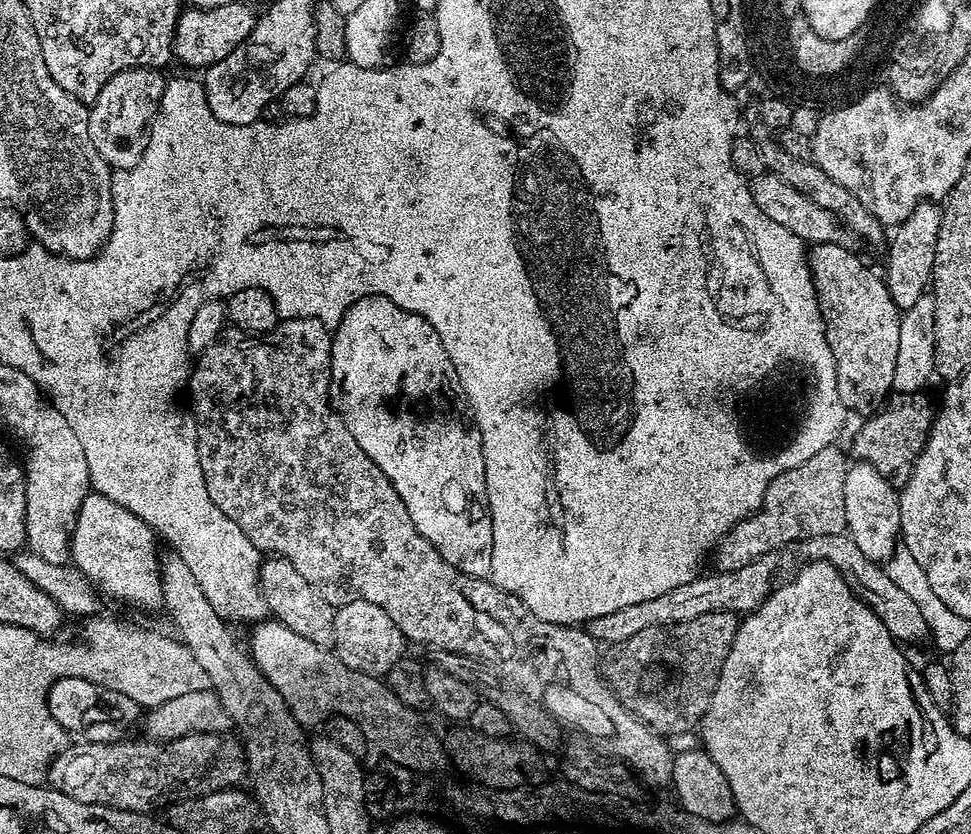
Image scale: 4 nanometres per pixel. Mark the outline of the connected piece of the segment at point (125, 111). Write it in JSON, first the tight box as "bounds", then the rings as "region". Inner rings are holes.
{"bounds":[84,68,165,160],"region":[[[121,68],[110,74],[95,91],[95,98],[84,114],[85,139],[99,159],[114,160],[136,137],[141,137],[156,113],[165,77],[157,69]]]}

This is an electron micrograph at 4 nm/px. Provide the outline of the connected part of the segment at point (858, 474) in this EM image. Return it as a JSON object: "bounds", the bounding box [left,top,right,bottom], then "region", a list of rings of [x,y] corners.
{"bounds":[841,463,900,562],"region":[[[853,463],[844,476],[841,498],[844,510],[844,528],[861,555],[873,562],[884,562],[898,548],[900,531],[900,509],[898,496],[889,481],[868,464]]]}

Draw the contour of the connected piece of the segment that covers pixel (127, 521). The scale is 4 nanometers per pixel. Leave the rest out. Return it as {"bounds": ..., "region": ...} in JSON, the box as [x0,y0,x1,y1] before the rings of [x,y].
{"bounds":[70,491,158,604],"region":[[[89,491],[78,510],[76,522],[72,525],[70,560],[74,567],[92,583],[97,593],[104,595],[105,592],[116,600],[129,600],[132,604],[140,604],[152,599],[155,601],[158,596],[158,574],[155,565],[154,568],[152,566],[150,538],[152,539],[151,529],[142,518],[118,506],[116,502],[110,502],[110,498]]]}

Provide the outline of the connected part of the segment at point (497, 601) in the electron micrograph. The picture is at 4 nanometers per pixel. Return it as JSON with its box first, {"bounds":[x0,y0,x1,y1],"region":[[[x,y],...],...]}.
{"bounds":[186,318,672,786],"region":[[[316,318],[281,319],[275,325],[280,334],[274,334],[270,342],[263,334],[260,334],[260,342],[268,344],[268,346],[258,346],[246,356],[224,352],[224,348],[218,348],[216,339],[204,345],[206,356],[200,356],[202,364],[197,364],[200,370],[190,372],[194,378],[194,386],[186,386],[186,396],[194,396],[194,407],[190,409],[190,420],[194,425],[196,453],[202,470],[204,485],[210,494],[210,502],[214,502],[214,506],[218,506],[218,510],[222,510],[222,514],[226,514],[226,518],[230,518],[230,522],[234,522],[238,526],[238,530],[242,530],[242,534],[246,534],[246,538],[250,538],[250,542],[261,554],[272,553],[281,556],[286,562],[290,562],[290,566],[294,566],[294,570],[298,570],[298,574],[302,574],[302,578],[306,578],[306,582],[317,586],[344,584],[345,590],[352,592],[348,594],[353,597],[369,600],[382,606],[382,610],[386,610],[386,614],[390,614],[390,622],[394,622],[394,626],[400,631],[400,635],[405,641],[413,640],[416,644],[433,644],[433,649],[436,650],[479,656],[480,659],[492,665],[513,688],[525,692],[536,704],[543,705],[552,716],[555,716],[557,721],[565,725],[568,723],[580,727],[583,731],[581,733],[591,739],[610,740],[613,748],[611,751],[628,764],[644,784],[646,782],[652,786],[667,785],[672,777],[671,745],[669,742],[660,742],[648,730],[638,726],[634,722],[636,714],[627,708],[627,705],[601,678],[597,657],[594,658],[594,647],[596,646],[587,631],[573,625],[552,623],[538,618],[516,596],[503,592],[498,585],[492,583],[491,579],[471,576],[454,566],[450,566],[450,562],[442,559],[438,550],[434,550],[434,546],[430,546],[430,542],[426,542],[426,538],[422,538],[422,534],[418,534],[414,522],[410,522],[410,514],[406,510],[402,498],[396,493],[394,486],[386,478],[386,474],[382,474],[382,470],[378,470],[378,466],[366,455],[362,446],[358,446],[358,442],[354,442],[348,427],[343,422],[338,423],[335,415],[332,415],[333,417],[328,416],[330,408],[326,403],[325,393],[321,389],[321,393],[316,389],[316,371],[319,368],[321,371],[322,368],[322,360],[320,364],[320,356],[316,353],[320,348],[320,323],[321,321]]]}

